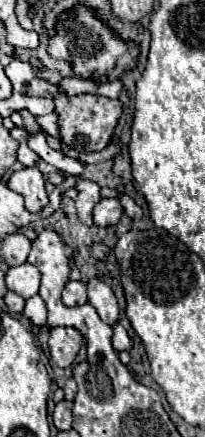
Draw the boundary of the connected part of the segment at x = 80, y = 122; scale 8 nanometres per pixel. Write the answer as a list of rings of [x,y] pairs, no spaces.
[[[58,93],[54,97],[54,113],[58,115],[58,127],[62,141],[76,151],[102,151],[114,133],[114,127],[122,115],[122,103],[100,95],[68,95]]]

